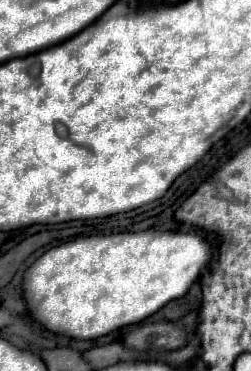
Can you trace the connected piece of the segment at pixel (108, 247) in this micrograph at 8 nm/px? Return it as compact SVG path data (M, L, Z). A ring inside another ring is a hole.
M141 230L107 236L85 236L47 250L23 278L23 294L31 316L55 334L93 340L113 330L137 324L159 312L167 302L187 294L213 258L213 244L197 232Z

